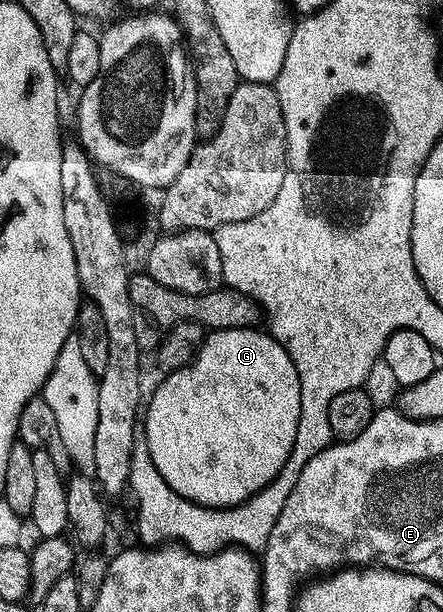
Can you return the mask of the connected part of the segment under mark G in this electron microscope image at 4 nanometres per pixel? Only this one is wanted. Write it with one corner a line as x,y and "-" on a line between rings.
243,328
241,330
216,330
203,341
202,348
194,361
180,370
169,371
166,379
154,390
150,398
150,407
144,410
144,425
148,452
152,452
152,464
156,464
156,472
164,476
168,488
198,506
221,508
223,506
238,506
247,502
256,492
260,492
284,468
290,458
292,444
296,440
296,424
300,420
300,376
288,356
288,352
269,333
258,331
258,328

